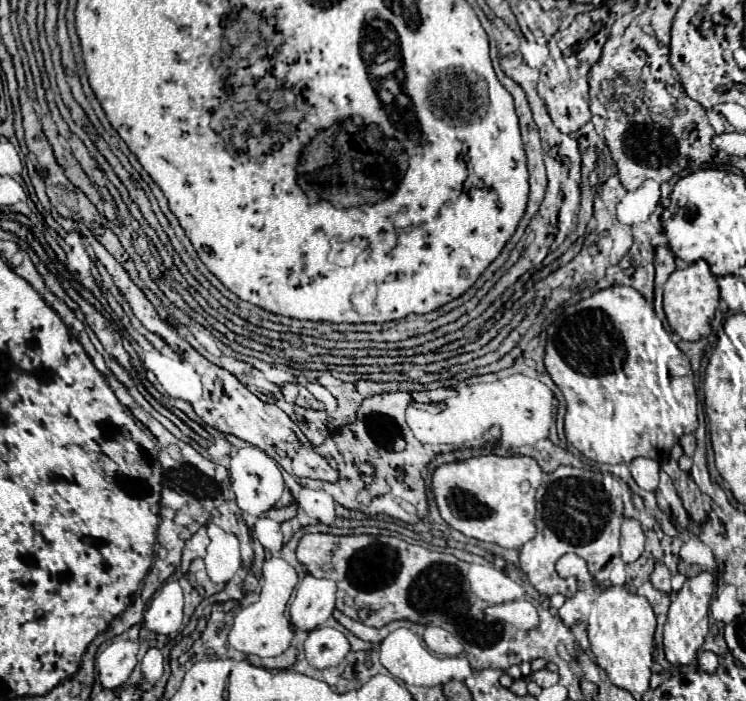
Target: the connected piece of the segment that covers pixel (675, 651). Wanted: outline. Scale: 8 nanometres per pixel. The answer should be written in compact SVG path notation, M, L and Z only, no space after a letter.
M699 573L695 577L689 577L685 581L685 585L681 587L681 591L677 591L673 595L673 603L669 607L667 613L667 621L665 621L665 657L669 663L673 665L689 665L699 647L703 645L703 639L709 631L709 623L707 623L707 613L709 613L709 603L715 591L715 577L711 573Z

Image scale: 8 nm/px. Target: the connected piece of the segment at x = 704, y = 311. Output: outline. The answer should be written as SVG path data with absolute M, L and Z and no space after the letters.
M699 259L685 269L677 269L669 275L663 293L663 307L673 333L677 333L683 341L699 341L711 333L711 321L715 317L715 309L719 303L719 285L717 277L711 273L709 265Z

